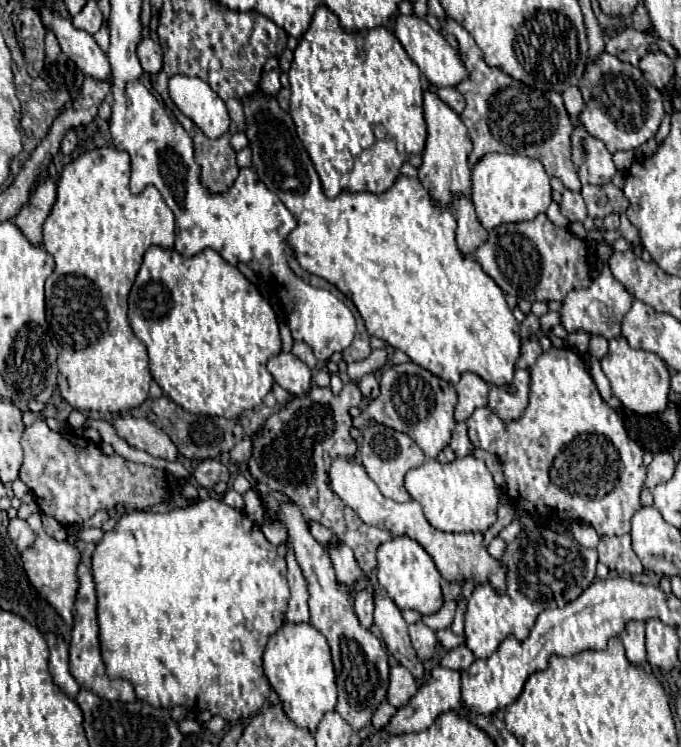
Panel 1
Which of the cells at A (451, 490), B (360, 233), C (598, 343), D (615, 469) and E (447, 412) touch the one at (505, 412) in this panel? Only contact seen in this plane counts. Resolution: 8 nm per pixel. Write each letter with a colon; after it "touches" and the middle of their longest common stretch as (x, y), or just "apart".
A: apart
B: touches (506, 385)
C: apart
D: touches (523, 410)
E: apart

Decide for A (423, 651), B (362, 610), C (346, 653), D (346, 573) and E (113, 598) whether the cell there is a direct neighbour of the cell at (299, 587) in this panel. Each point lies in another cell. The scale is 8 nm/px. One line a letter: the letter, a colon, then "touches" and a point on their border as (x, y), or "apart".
A: apart
B: apart
C: touches (303, 577)
D: apart
E: touches (288, 587)

